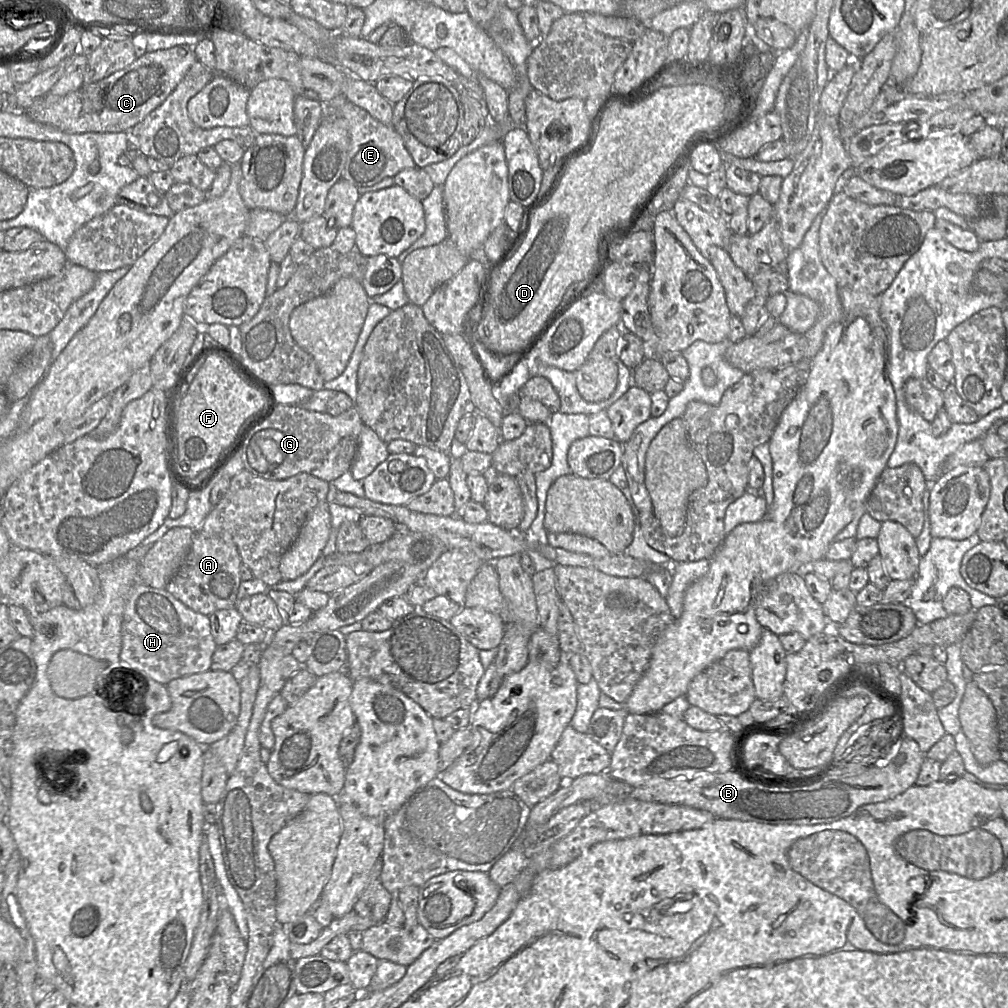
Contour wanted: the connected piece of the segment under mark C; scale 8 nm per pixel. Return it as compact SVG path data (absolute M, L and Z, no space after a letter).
M188 45L146 52L126 68L97 82L82 85L65 96L50 96L48 93L24 112L33 120L66 133L125 132L160 106L196 61L194 48Z

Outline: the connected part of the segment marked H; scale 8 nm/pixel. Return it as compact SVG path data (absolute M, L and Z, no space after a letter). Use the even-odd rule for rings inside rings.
M143 582L132 588L124 609L120 652L120 660L127 669L166 686L173 680L209 671L217 647L213 640L209 616L191 610L166 589L152 588Z

